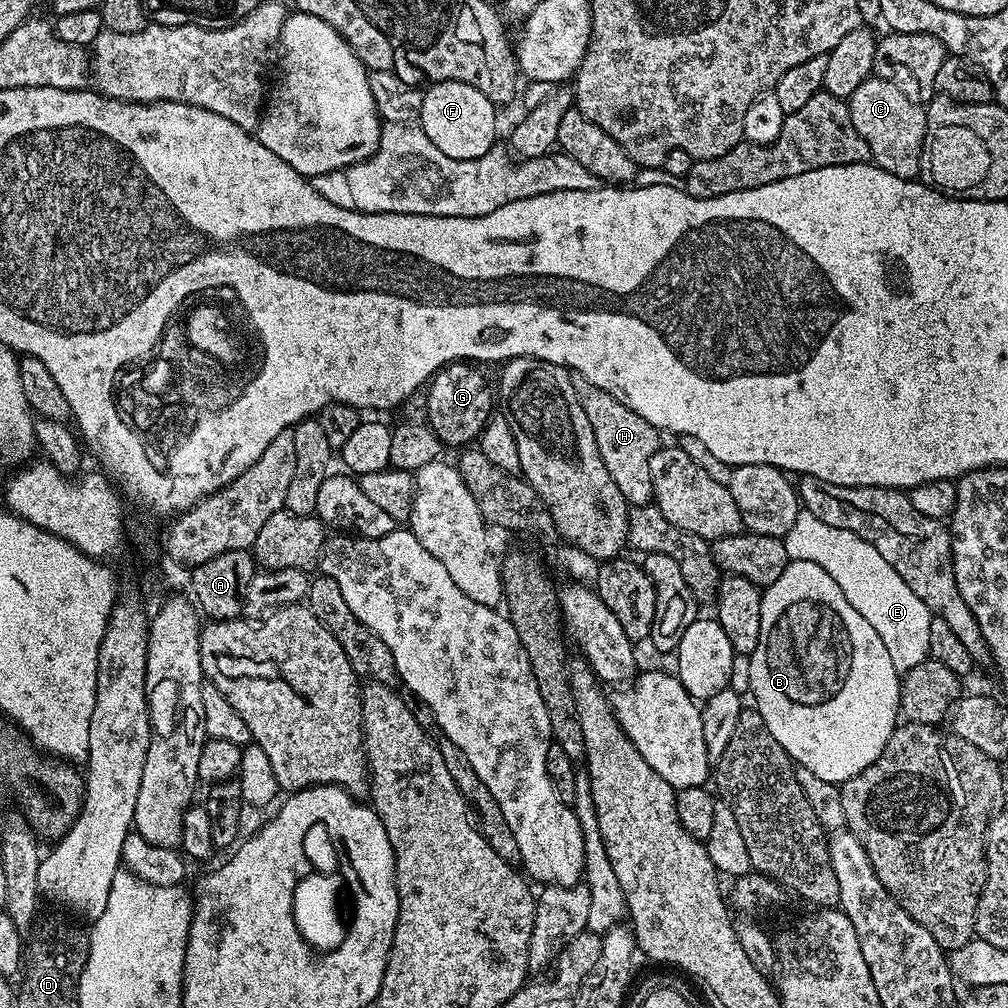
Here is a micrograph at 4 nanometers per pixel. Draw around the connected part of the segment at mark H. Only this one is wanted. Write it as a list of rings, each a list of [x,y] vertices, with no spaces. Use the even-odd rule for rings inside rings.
[[[572,372],[572,381],[582,402],[582,410],[586,410],[586,418],[590,418],[590,427],[594,429],[594,442],[598,442],[598,454],[602,454],[602,462],[606,462],[610,478],[614,478],[618,490],[622,490],[629,505],[653,503],[650,460],[662,446],[661,433],[650,422],[646,422],[642,414],[634,414],[630,406],[618,402],[618,398],[606,394],[606,390],[582,378],[582,374]]]

